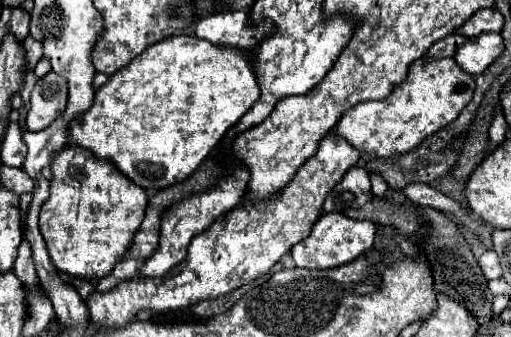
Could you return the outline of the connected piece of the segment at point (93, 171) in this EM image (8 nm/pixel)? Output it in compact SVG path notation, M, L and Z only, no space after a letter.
M64 147L60 153L54 153L52 173L50 197L40 211L40 233L46 241L50 261L68 277L98 281L112 273L114 265L122 261L122 253L130 249L130 241L134 239L134 183L118 173L110 161L96 159L88 149L80 147Z

